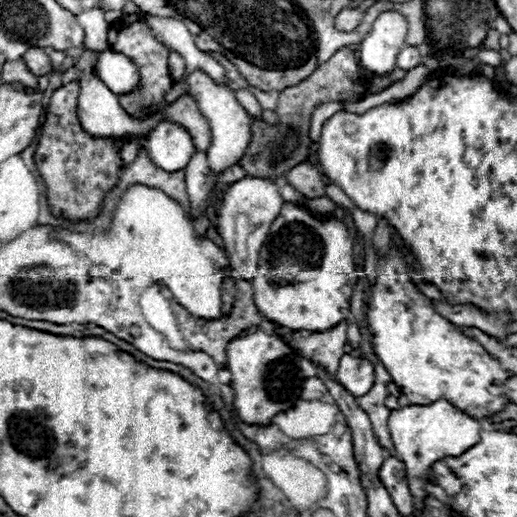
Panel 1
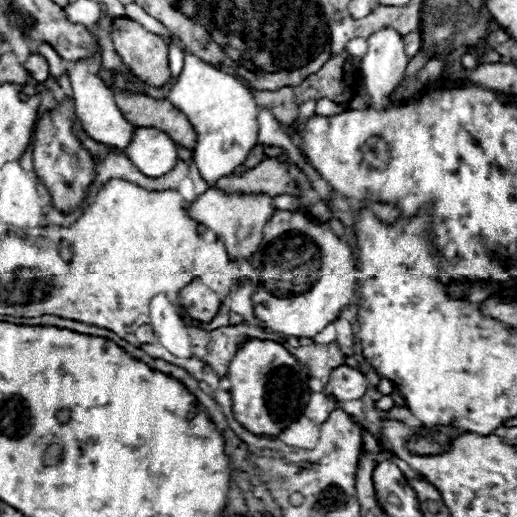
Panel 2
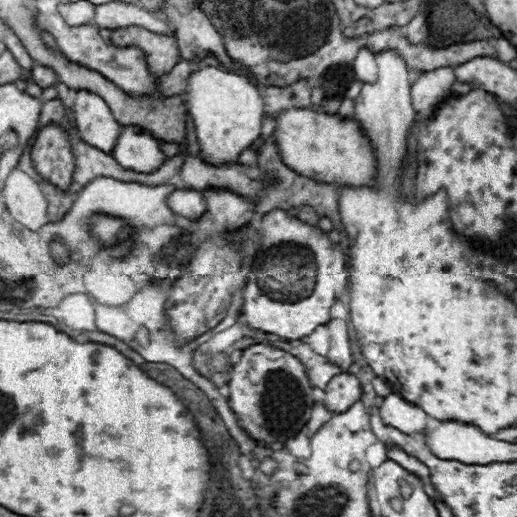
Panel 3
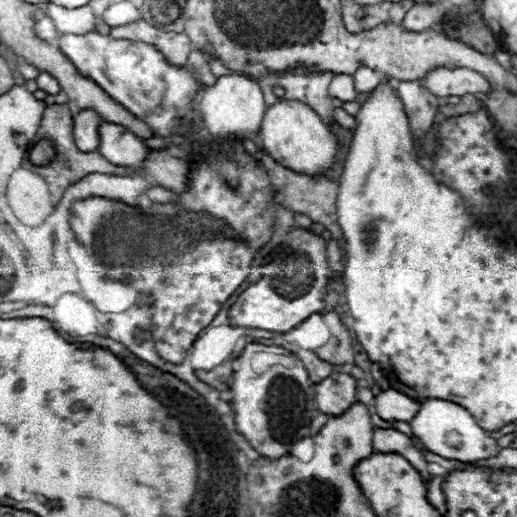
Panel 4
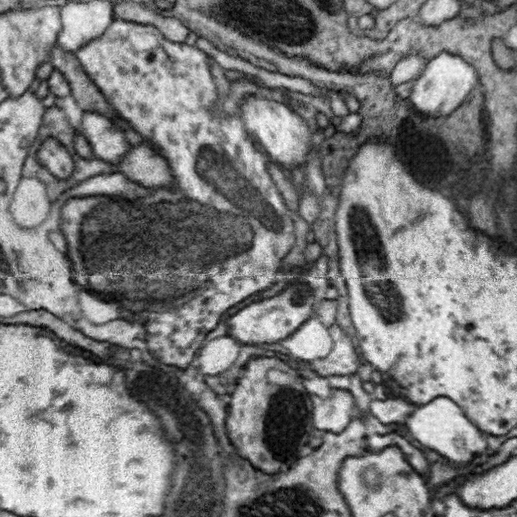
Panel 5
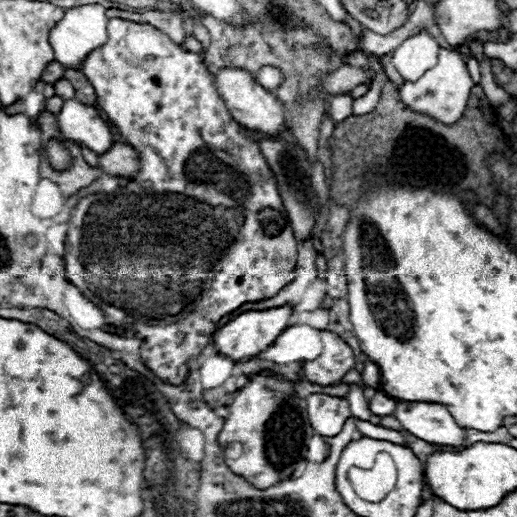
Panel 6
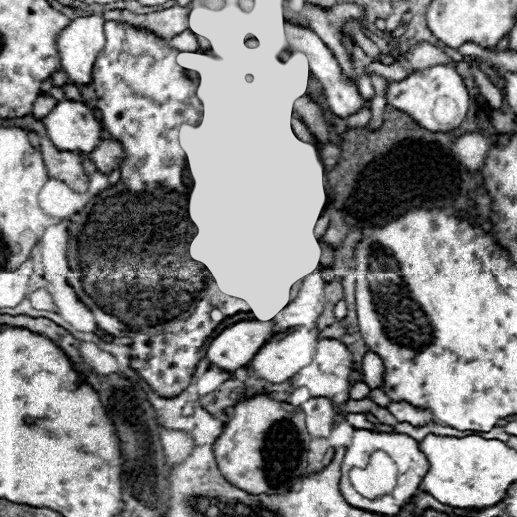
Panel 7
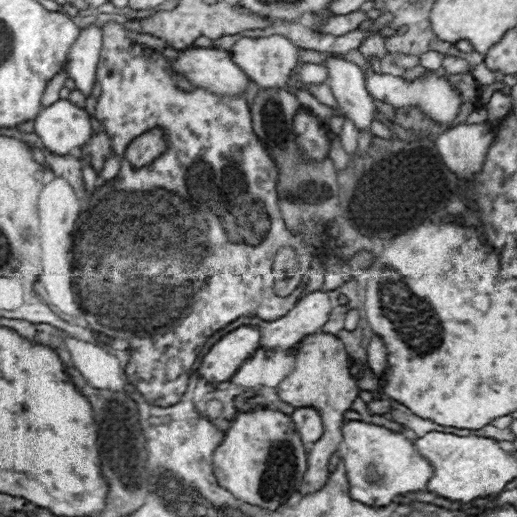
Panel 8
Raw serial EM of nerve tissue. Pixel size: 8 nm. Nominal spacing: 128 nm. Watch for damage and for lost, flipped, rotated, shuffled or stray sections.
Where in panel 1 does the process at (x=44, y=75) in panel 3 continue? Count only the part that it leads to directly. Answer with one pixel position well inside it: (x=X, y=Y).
(x=36, y=59)

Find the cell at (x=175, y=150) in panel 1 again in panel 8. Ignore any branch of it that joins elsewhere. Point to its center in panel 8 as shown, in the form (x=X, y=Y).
(x=62, y=127)

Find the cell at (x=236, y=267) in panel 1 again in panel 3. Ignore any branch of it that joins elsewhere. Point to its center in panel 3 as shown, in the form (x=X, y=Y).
(x=190, y=204)

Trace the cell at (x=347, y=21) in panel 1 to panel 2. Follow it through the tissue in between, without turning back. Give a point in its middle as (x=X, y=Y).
(x=365, y=1)

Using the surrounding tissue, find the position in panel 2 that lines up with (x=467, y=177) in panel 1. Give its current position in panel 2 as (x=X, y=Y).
(x=477, y=173)

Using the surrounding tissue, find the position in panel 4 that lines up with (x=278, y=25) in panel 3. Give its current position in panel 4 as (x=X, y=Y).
(x=277, y=27)

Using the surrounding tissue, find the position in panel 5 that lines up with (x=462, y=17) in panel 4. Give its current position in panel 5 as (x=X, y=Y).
(x=475, y=12)

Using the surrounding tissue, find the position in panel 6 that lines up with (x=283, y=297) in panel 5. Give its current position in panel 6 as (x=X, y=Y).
(x=278, y=297)

